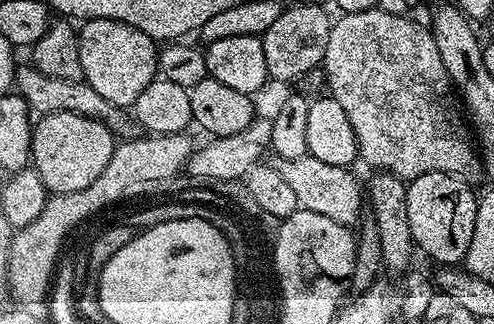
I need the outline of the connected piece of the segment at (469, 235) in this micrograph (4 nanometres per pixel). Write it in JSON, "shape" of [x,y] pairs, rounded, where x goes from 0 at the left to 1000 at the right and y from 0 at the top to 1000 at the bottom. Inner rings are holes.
{"shape":[[[862,534],[830,549],[824,574],[824,636],[828,639],[828,713],[834,747],[864,793],[874,793],[889,824],[921,824],[943,796],[949,750],[957,750],[957,701],[966,676],[966,596],[947,562],[907,534]]]}

